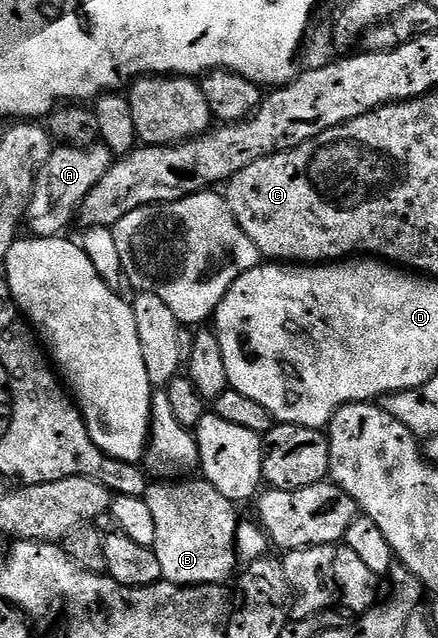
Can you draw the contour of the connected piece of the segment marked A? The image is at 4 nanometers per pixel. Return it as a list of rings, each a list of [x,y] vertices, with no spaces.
[[[99,143],[90,149],[68,149],[58,147],[51,152],[47,161],[38,170],[38,178],[34,184],[34,194],[28,203],[28,211],[24,222],[25,228],[35,237],[56,237],[65,234],[70,220],[75,220],[82,201],[104,179],[104,175],[112,164],[112,154]]]

